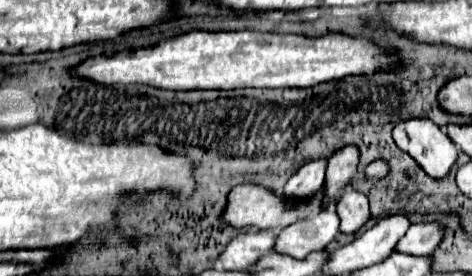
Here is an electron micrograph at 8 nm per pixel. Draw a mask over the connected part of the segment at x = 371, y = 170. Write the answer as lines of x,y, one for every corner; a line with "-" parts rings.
384,158
372,160
370,164
366,164
364,168
364,176
366,178
384,178
390,172
390,164

